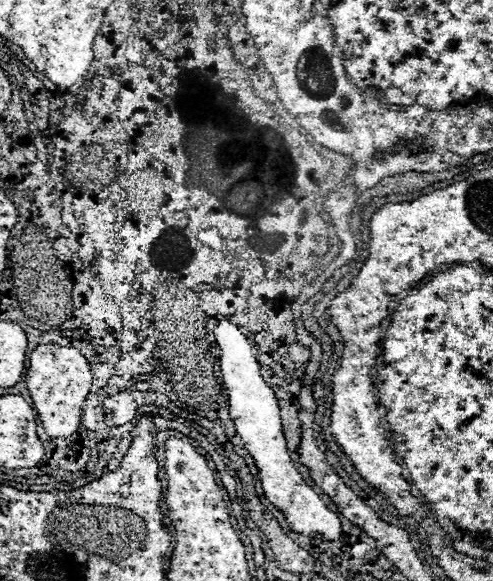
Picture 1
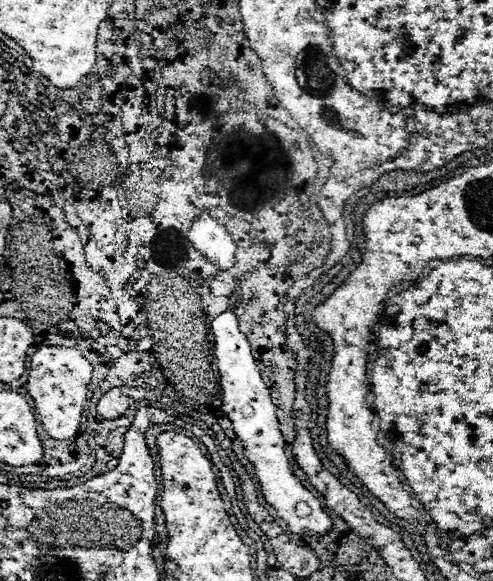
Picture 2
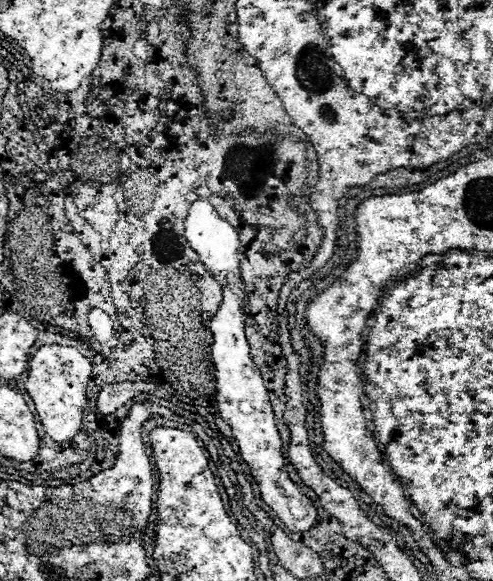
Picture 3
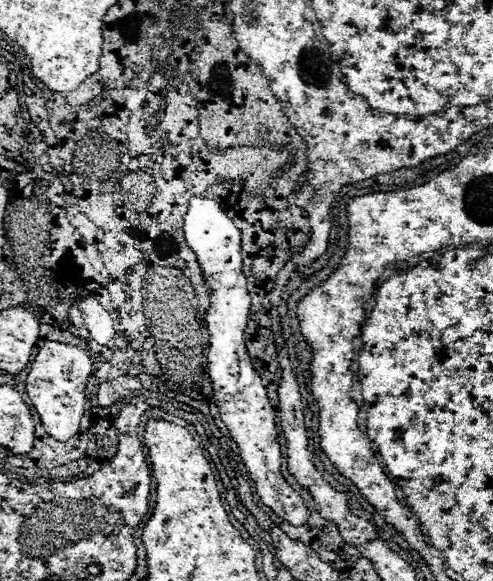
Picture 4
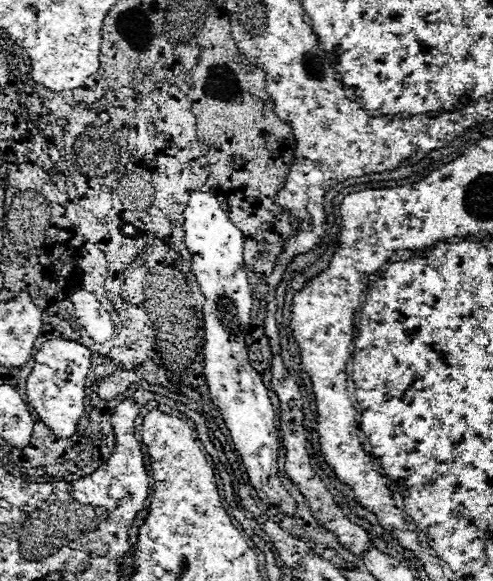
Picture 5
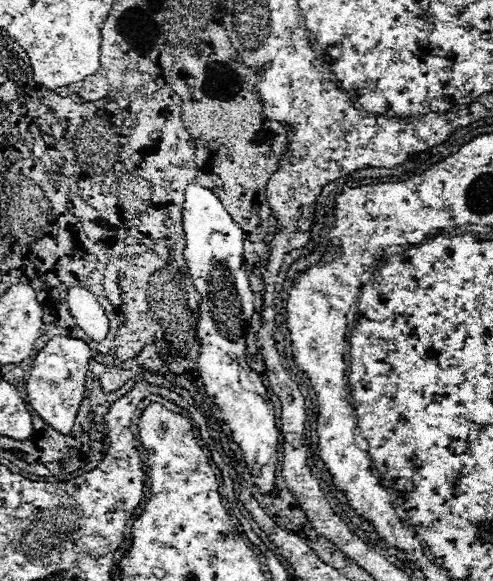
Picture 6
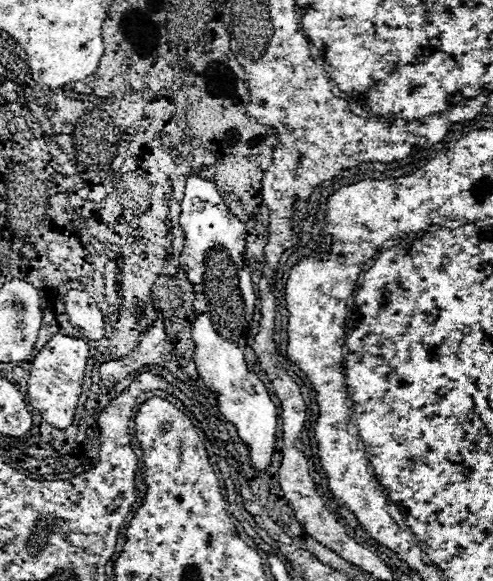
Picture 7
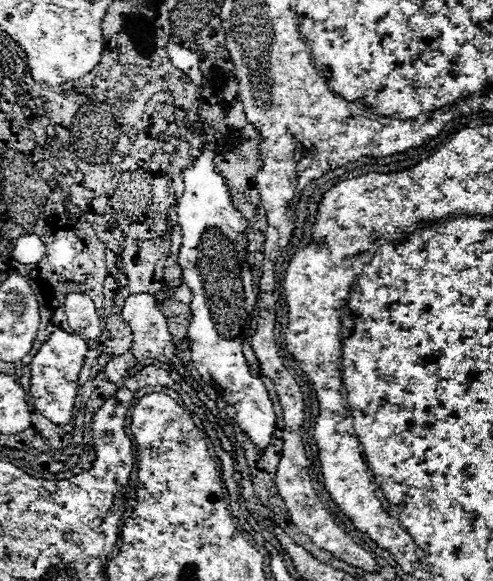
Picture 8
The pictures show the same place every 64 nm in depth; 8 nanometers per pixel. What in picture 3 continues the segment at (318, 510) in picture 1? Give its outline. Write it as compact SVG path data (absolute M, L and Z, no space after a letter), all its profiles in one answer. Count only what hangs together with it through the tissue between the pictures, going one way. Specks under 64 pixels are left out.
M208 200L192 202L188 218L184 222L186 242L196 250L200 262L212 272L214 280L222 284L222 302L218 306L216 316L210 318L210 332L214 336L212 342L212 364L216 370L216 408L220 418L230 424L232 436L238 440L240 456L250 466L252 478L258 482L262 500L276 512L276 516L286 524L288 530L304 532L316 524L318 512L308 496L304 496L298 486L288 478L284 470L284 454L282 440L276 430L274 410L270 406L268 390L264 388L264 380L260 370L250 358L250 346L244 336L244 314L248 306L248 296L244 292L244 282L240 274L240 258L238 258L238 232L230 222L220 218L214 206Z

